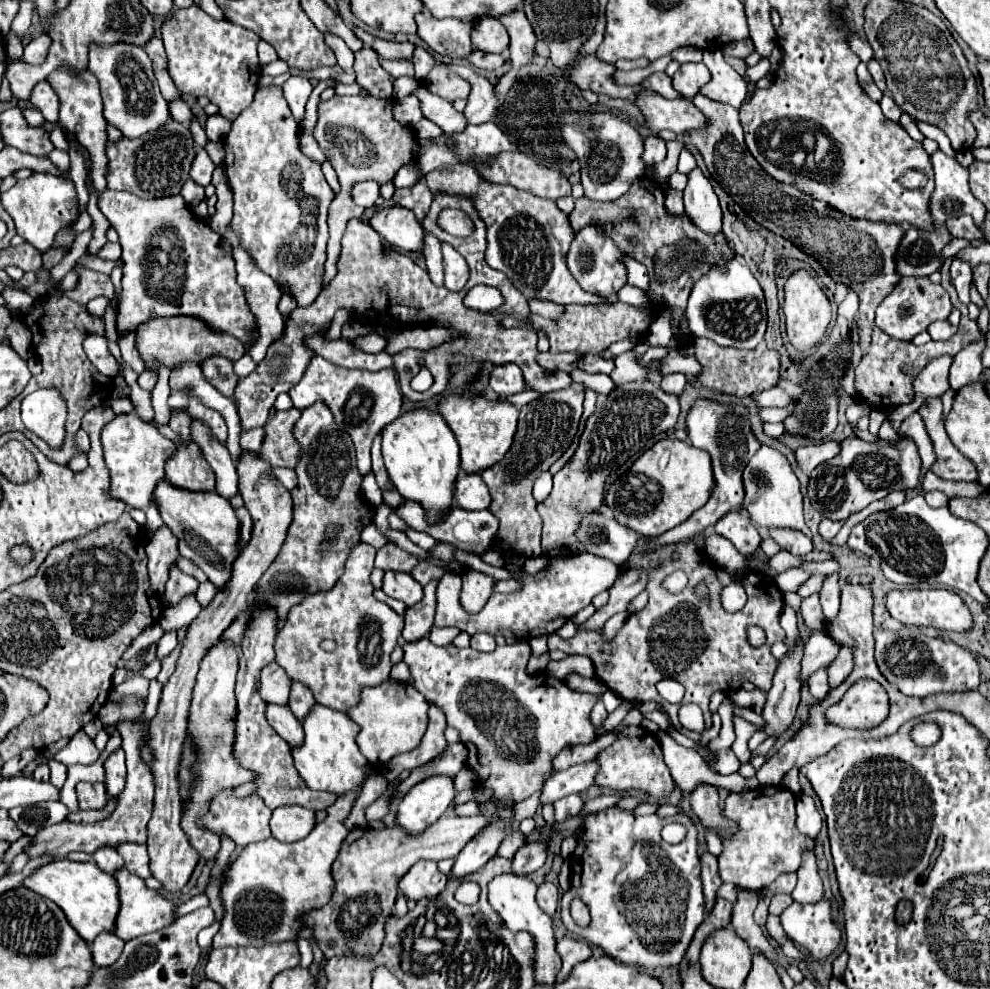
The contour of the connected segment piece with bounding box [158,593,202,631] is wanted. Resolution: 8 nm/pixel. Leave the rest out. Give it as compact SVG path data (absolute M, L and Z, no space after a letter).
M190 593L190 597L182 597L178 605L164 609L158 623L164 627L164 631L172 631L172 629L178 631L180 627L190 625L200 611L202 611L202 605L198 605L198 599L194 597L194 593Z

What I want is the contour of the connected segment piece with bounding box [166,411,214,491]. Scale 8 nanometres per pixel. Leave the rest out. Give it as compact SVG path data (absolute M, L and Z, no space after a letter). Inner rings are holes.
M184 411L173 415L172 429L180 435L180 443L174 443L176 453L166 461L166 479L172 485L190 491L214 491L214 473L196 441L190 437L190 427L191 419Z

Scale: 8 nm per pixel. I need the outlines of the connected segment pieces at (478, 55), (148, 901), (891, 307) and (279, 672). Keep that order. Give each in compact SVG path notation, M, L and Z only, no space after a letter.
M474 49L474 53L470 53L468 61L480 69L498 69L506 59L504 59L504 55L492 55L492 53L482 53L480 49Z
M120 869L116 873L116 881L118 881L118 897L120 897L120 911L118 911L118 917L116 917L116 935L124 941L130 941L134 937L140 937L144 933L152 933L152 931L158 931L166 925L170 925L176 915L174 915L174 905L164 899L160 893L152 891L152 889L146 889L144 881L132 873L128 873L126 869Z
M902 277L894 291L884 297L882 305L876 309L876 325L894 339L912 341L918 333L922 333L932 321L946 319L952 311L952 303L942 285L932 283L928 277Z
M278 663L266 665L260 675L260 695L266 703L278 703L286 705L288 703L288 693L290 693L290 677L286 677L286 671Z

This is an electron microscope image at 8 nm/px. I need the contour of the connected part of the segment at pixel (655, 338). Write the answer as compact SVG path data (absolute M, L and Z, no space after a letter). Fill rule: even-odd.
M663 313L650 325L646 341L650 343L650 347L668 347L672 337L669 315Z

